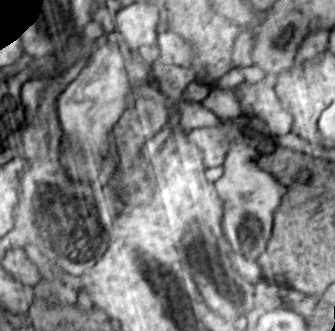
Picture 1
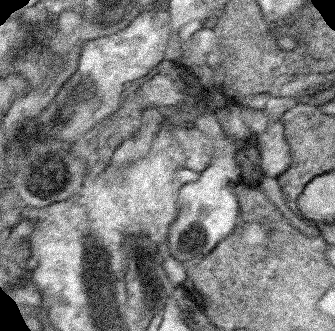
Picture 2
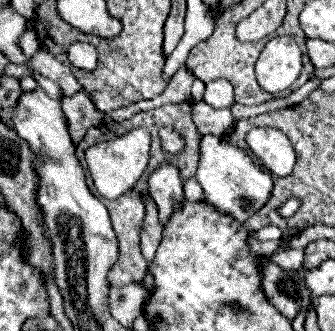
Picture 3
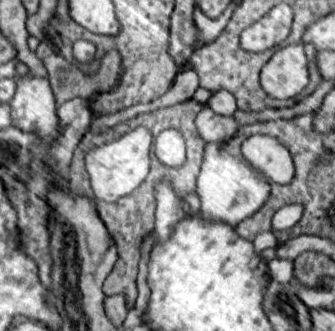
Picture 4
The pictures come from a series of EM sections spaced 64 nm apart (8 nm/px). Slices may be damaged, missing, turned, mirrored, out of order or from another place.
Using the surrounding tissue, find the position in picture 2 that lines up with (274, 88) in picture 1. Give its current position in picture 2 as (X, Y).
(285, 125)

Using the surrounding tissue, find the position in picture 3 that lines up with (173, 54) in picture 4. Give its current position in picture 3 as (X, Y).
(171, 50)

